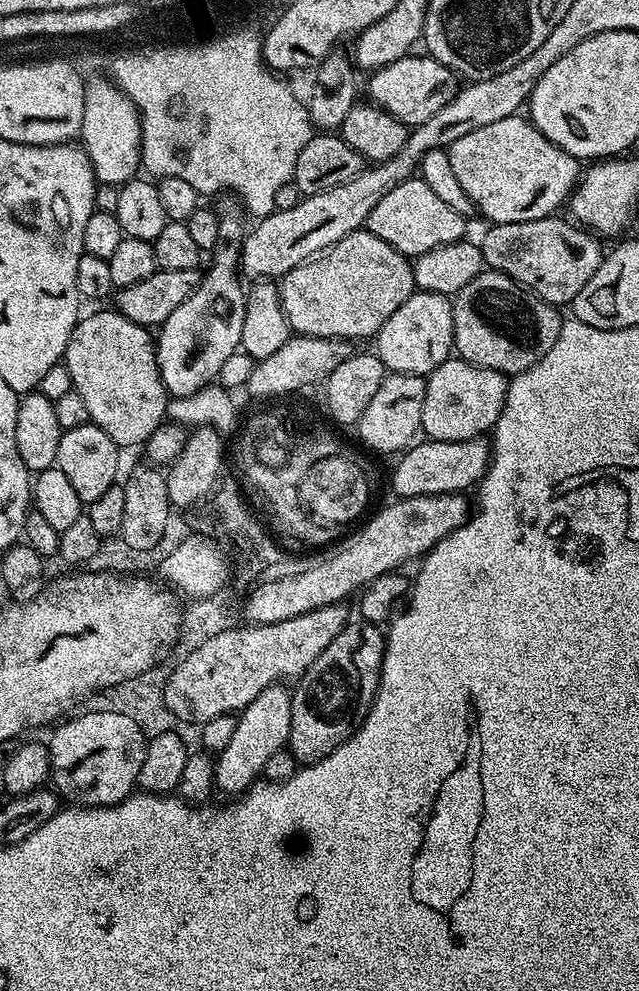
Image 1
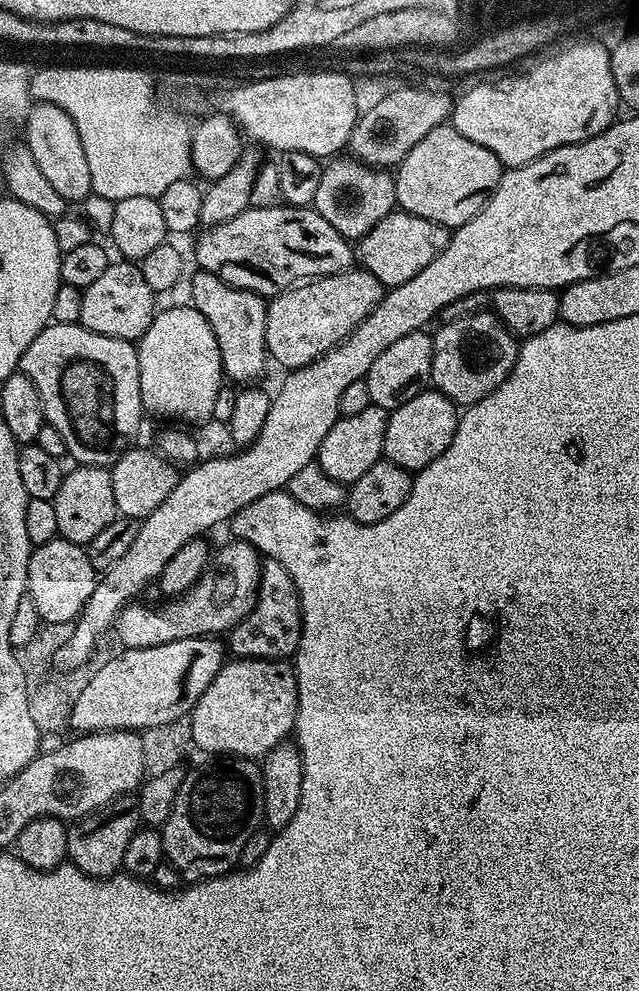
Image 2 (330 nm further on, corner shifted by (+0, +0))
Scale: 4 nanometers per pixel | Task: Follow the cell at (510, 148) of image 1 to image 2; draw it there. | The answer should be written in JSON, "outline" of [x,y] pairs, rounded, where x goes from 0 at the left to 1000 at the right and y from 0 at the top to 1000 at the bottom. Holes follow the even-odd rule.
{"outline":[[[690,127],[673,131],[673,135],[646,147],[618,171],[620,205],[631,213],[654,220],[667,220],[712,232],[739,221],[739,205],[750,198],[762,199],[775,192],[784,177],[781,159],[761,151],[761,147],[736,143],[736,139],[725,137],[714,129]]]}

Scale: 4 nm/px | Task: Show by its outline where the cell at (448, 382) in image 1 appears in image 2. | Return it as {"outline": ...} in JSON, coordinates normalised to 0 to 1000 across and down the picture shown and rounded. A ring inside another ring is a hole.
{"outline":[[[681,394],[656,396],[642,402],[642,406],[612,413],[604,430],[599,463],[649,478],[701,453],[718,429],[715,409],[707,407],[703,400]]]}

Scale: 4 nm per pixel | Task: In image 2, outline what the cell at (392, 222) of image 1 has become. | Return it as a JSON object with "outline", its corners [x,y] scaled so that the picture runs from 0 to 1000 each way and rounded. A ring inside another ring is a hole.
{"outline":[[[615,212],[562,243],[560,258],[570,261],[568,269],[574,274],[585,276],[585,281],[592,281],[596,287],[617,292],[642,285],[648,276],[667,272],[667,268],[673,268],[673,264],[679,264],[679,260],[698,252],[703,241],[703,231],[693,226],[681,226],[631,212]]]}

